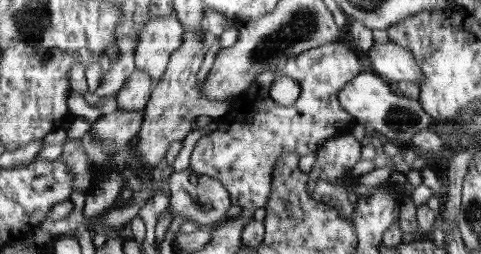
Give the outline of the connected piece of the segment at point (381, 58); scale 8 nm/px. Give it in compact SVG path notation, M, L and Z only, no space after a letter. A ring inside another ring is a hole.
M373 41L368 58L375 74L392 81L406 81L420 86L422 69L418 67L412 53L404 47L388 41L385 45Z

